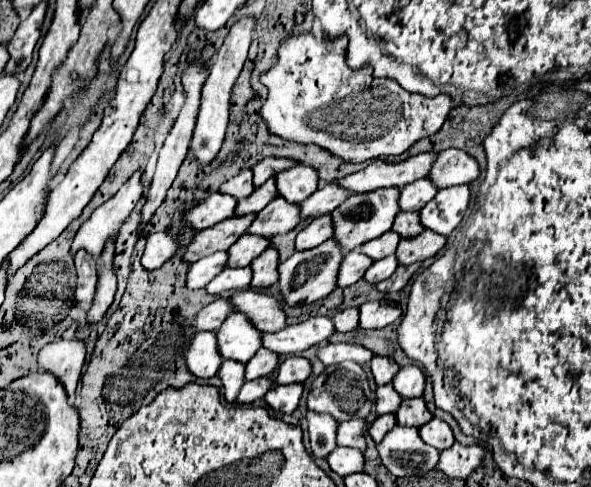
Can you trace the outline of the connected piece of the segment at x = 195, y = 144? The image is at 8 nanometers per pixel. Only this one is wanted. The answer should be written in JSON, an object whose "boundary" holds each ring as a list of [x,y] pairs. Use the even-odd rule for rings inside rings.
{"boundary":[[[251,16],[241,18],[231,28],[231,32],[227,34],[221,50],[217,52],[217,56],[213,58],[213,64],[209,68],[207,82],[203,84],[197,126],[195,126],[193,140],[191,140],[191,154],[195,156],[199,166],[211,164],[213,158],[219,154],[221,146],[223,146],[223,140],[225,140],[225,134],[227,134],[227,124],[229,124],[229,96],[231,96],[231,88],[233,88],[241,68],[243,68],[243,62],[247,60],[247,50],[249,50],[249,44],[251,44],[253,26],[255,26],[255,18],[251,18]]]}

